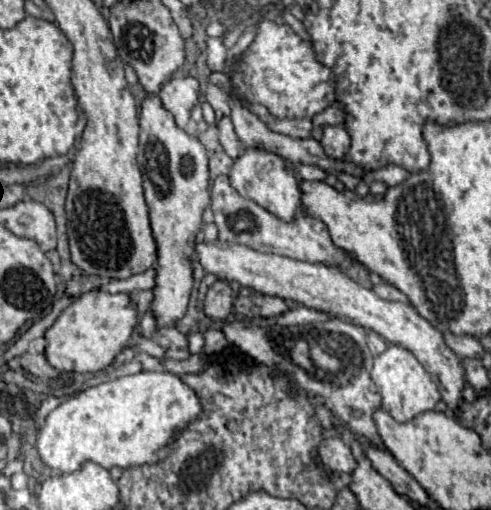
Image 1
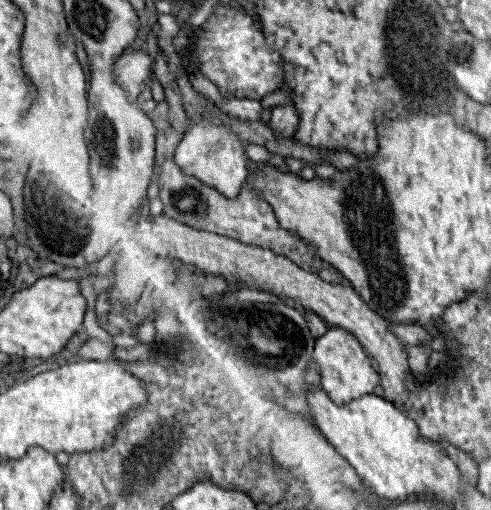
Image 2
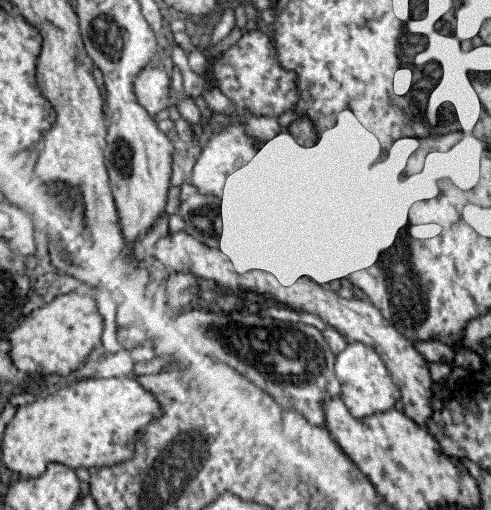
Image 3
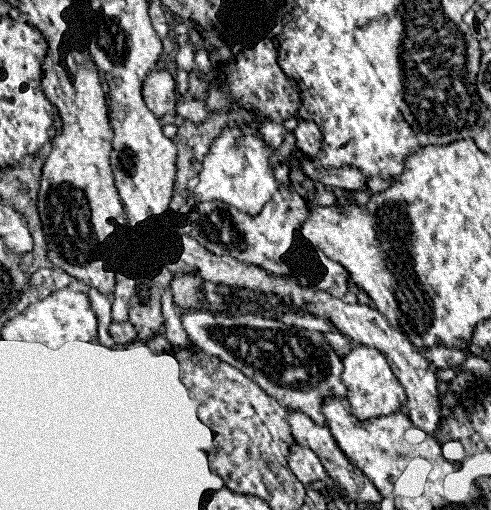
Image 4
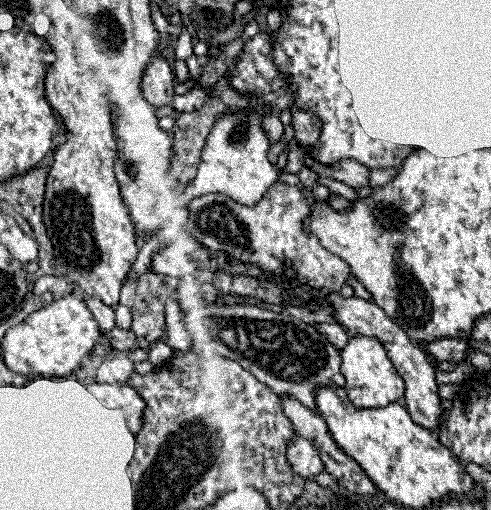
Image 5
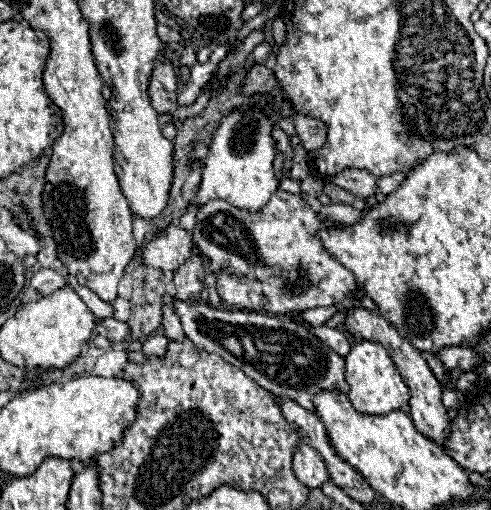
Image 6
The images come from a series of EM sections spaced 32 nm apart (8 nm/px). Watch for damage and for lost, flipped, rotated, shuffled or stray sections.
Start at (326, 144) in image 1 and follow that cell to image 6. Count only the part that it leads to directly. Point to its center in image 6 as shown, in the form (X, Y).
(313, 133)

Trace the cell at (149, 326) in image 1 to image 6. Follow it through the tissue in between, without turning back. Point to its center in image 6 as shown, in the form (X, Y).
(121, 308)

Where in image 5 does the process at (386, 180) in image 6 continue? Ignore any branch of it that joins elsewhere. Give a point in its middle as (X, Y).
(378, 177)

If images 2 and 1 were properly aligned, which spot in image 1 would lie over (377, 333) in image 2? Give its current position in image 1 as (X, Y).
(436, 348)

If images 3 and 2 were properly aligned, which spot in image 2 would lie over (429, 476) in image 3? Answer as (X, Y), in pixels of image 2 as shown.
(408, 461)

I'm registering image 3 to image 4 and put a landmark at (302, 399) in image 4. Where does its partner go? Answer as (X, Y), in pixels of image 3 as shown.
(297, 395)

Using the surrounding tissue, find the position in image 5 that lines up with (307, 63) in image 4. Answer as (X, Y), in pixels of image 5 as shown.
(304, 55)

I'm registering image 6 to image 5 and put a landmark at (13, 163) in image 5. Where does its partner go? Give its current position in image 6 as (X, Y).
(10, 155)

